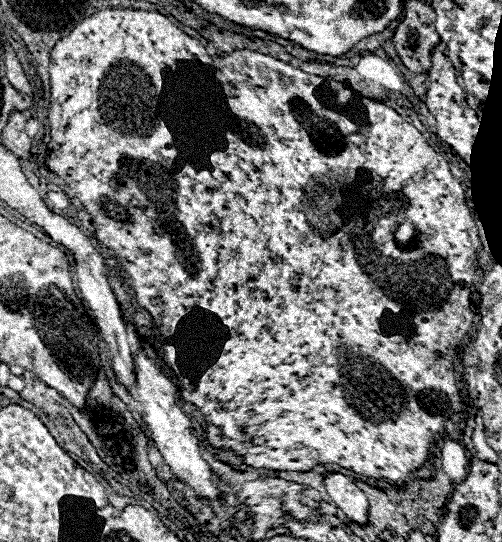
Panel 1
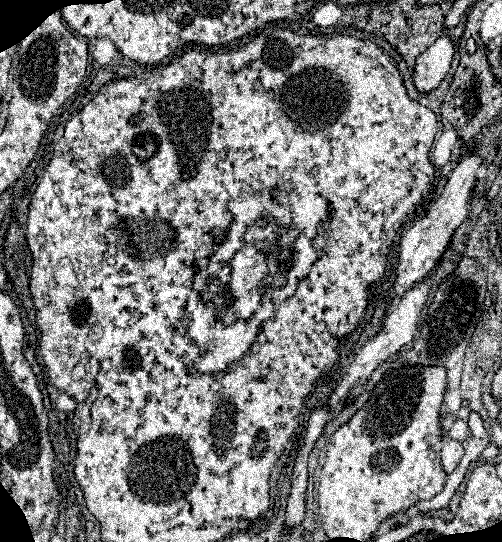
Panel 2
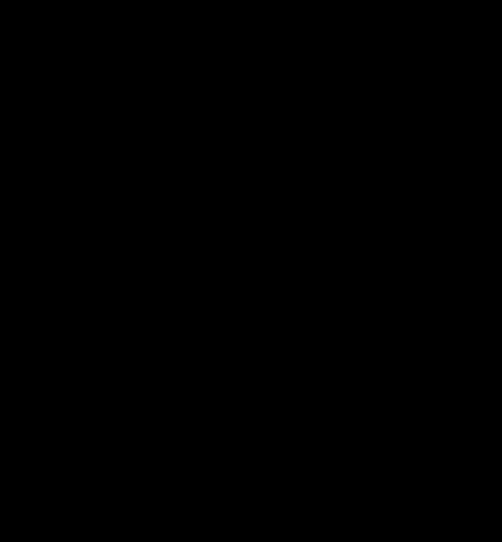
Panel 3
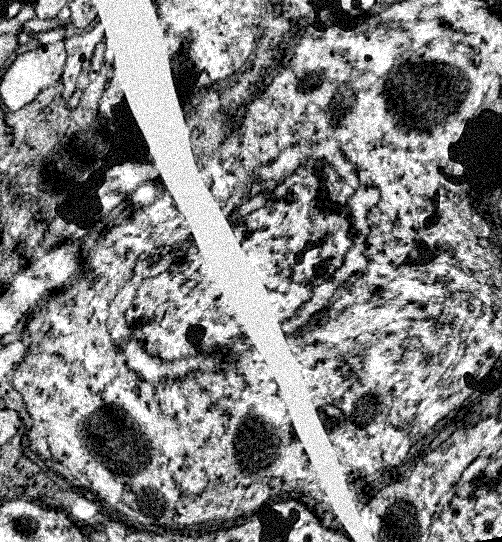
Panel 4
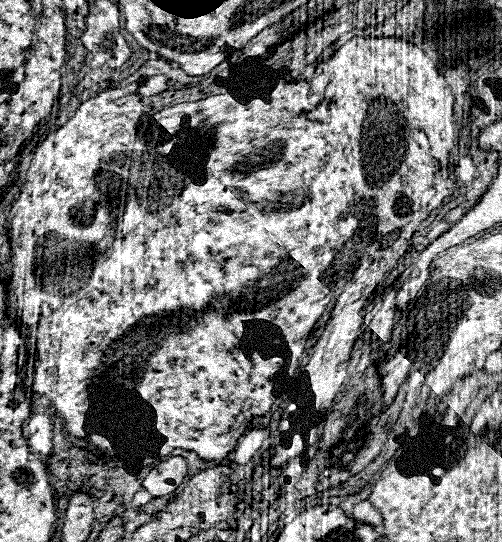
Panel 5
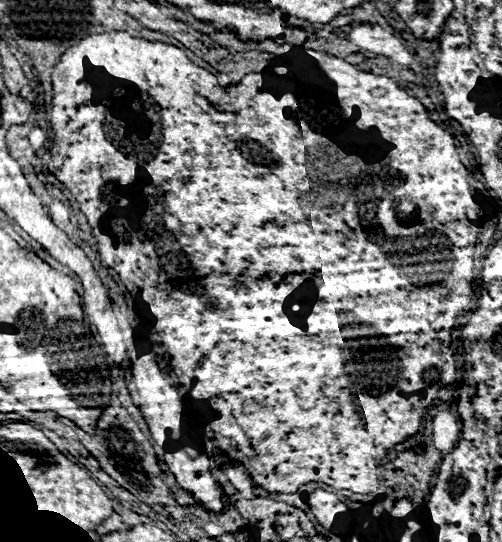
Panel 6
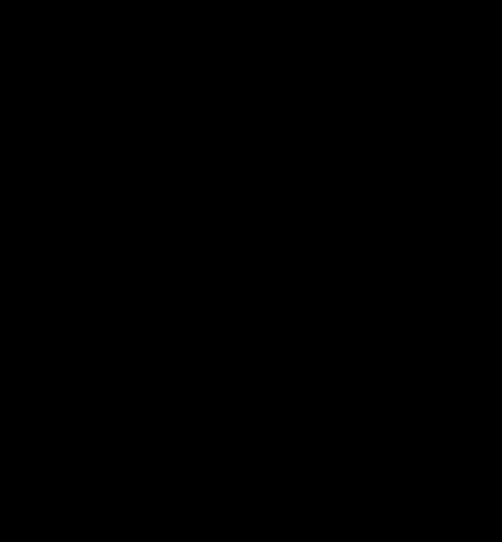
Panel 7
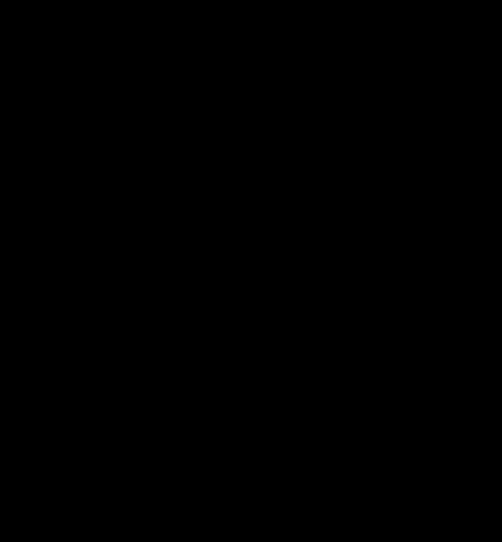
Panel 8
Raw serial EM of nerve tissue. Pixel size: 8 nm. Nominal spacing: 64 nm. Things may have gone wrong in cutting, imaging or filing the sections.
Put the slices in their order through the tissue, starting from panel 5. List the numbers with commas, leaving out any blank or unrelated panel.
5, 6, 1, 2, 4

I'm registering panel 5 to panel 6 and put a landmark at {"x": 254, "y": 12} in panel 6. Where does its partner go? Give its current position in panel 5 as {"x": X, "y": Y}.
{"x": 273, "y": 10}

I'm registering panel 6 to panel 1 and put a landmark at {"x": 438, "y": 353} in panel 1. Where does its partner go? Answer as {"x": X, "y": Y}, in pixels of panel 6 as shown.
{"x": 439, "y": 327}

